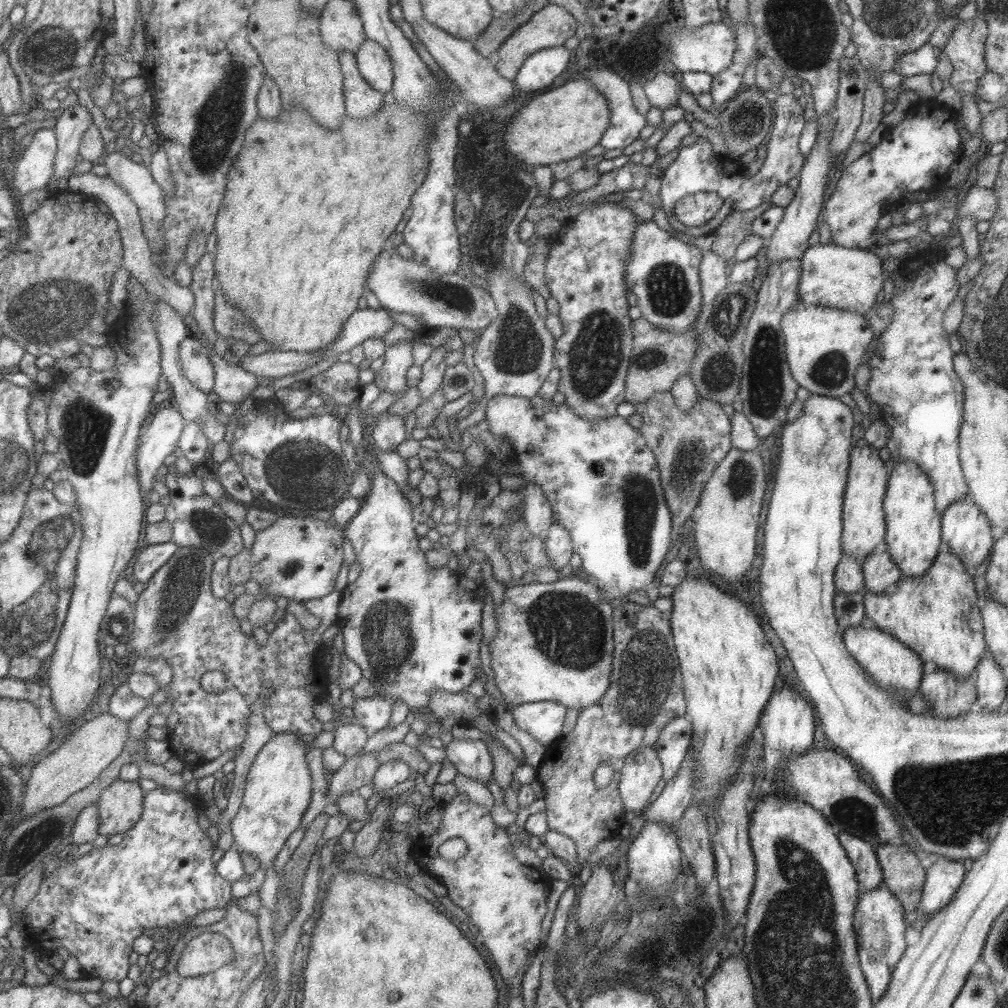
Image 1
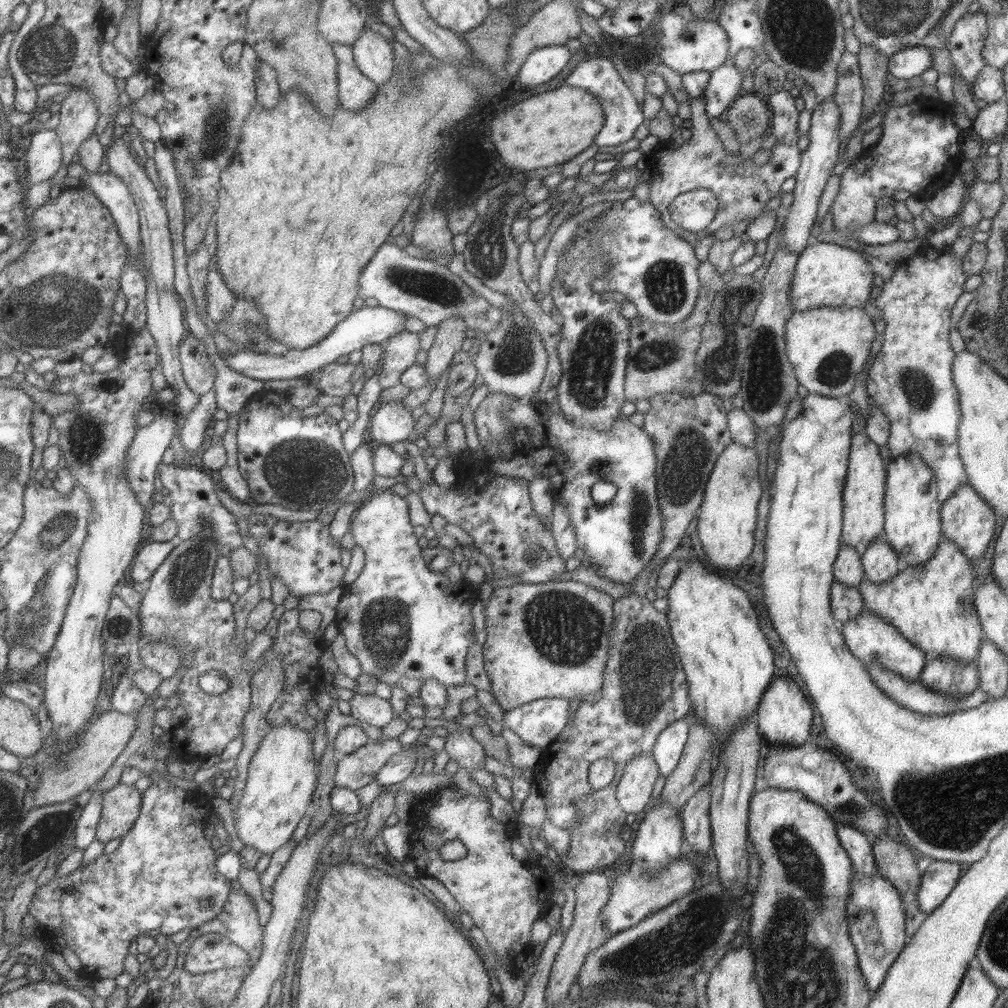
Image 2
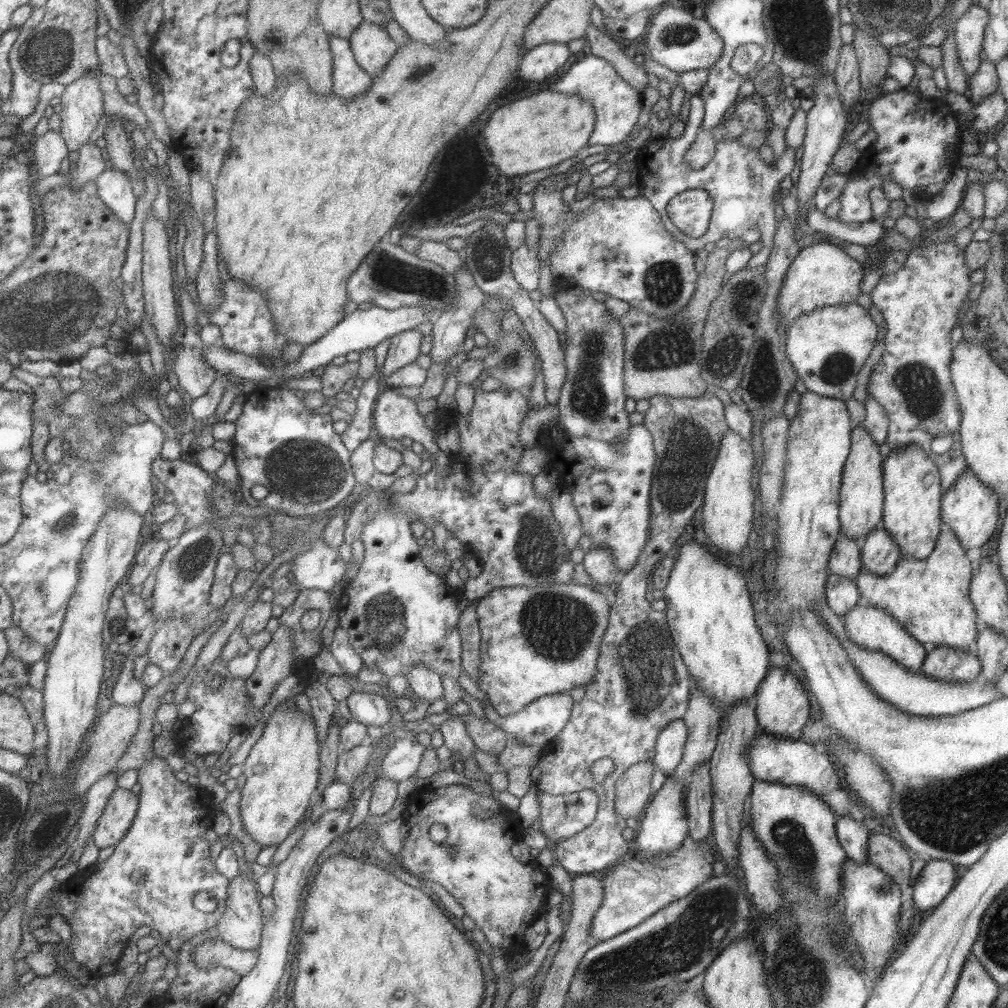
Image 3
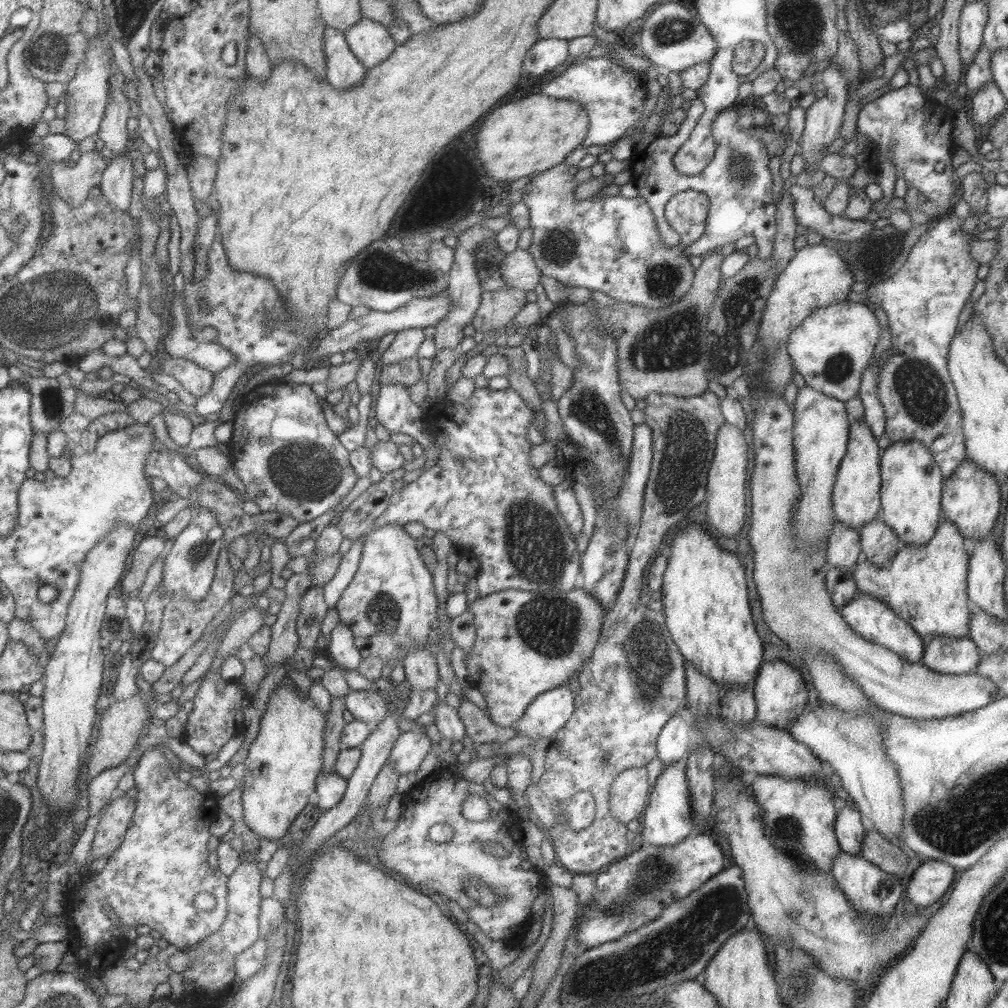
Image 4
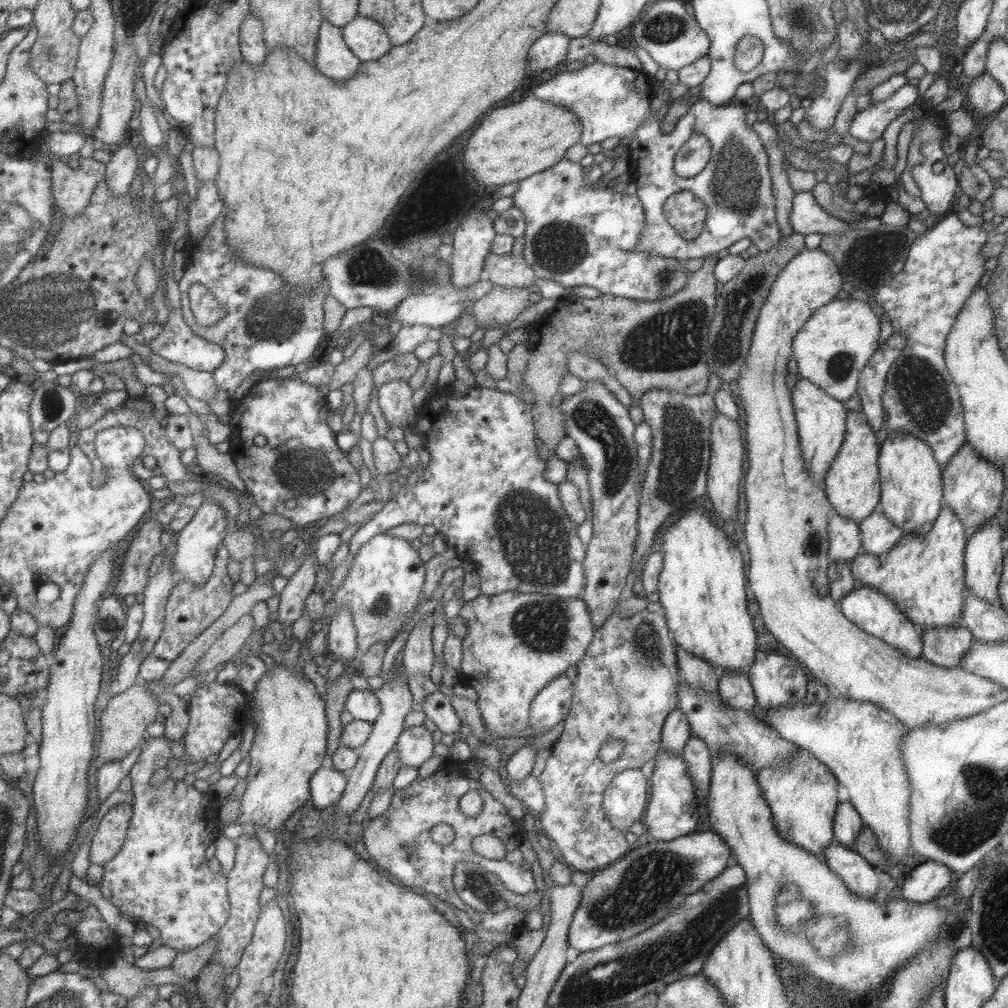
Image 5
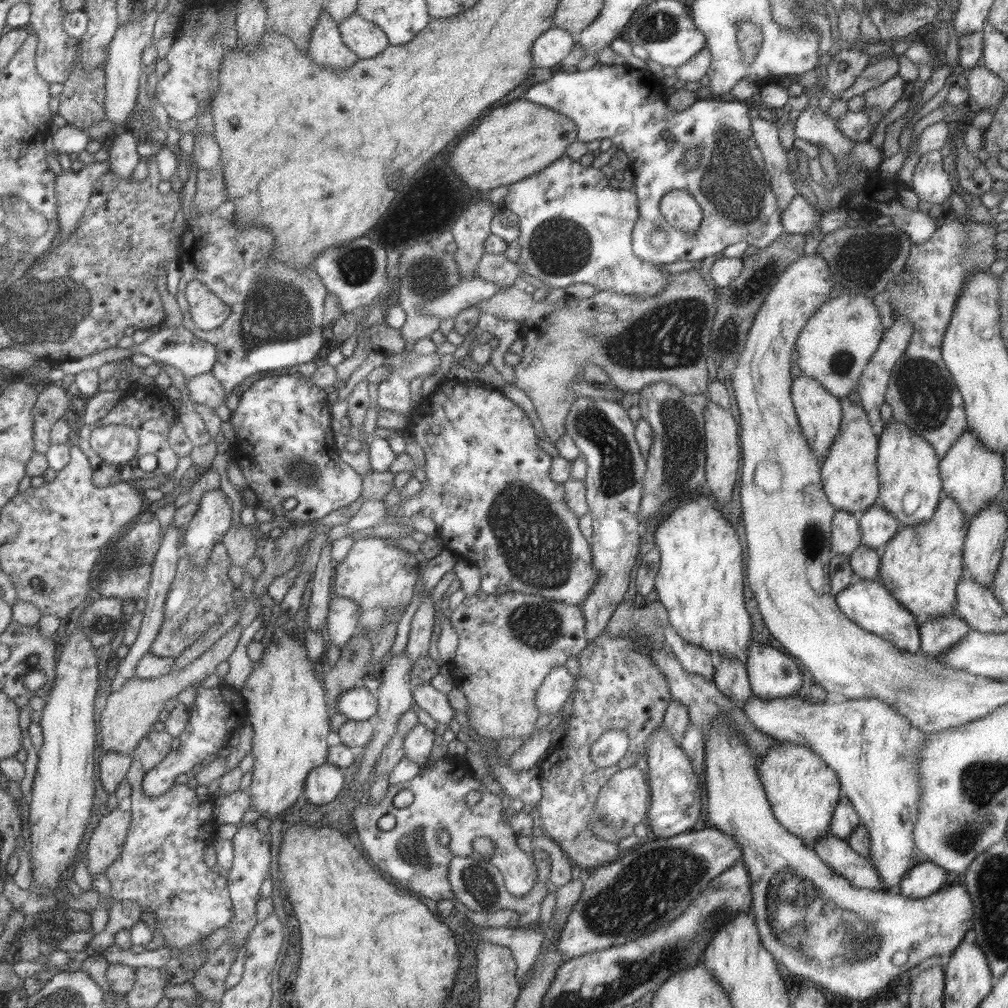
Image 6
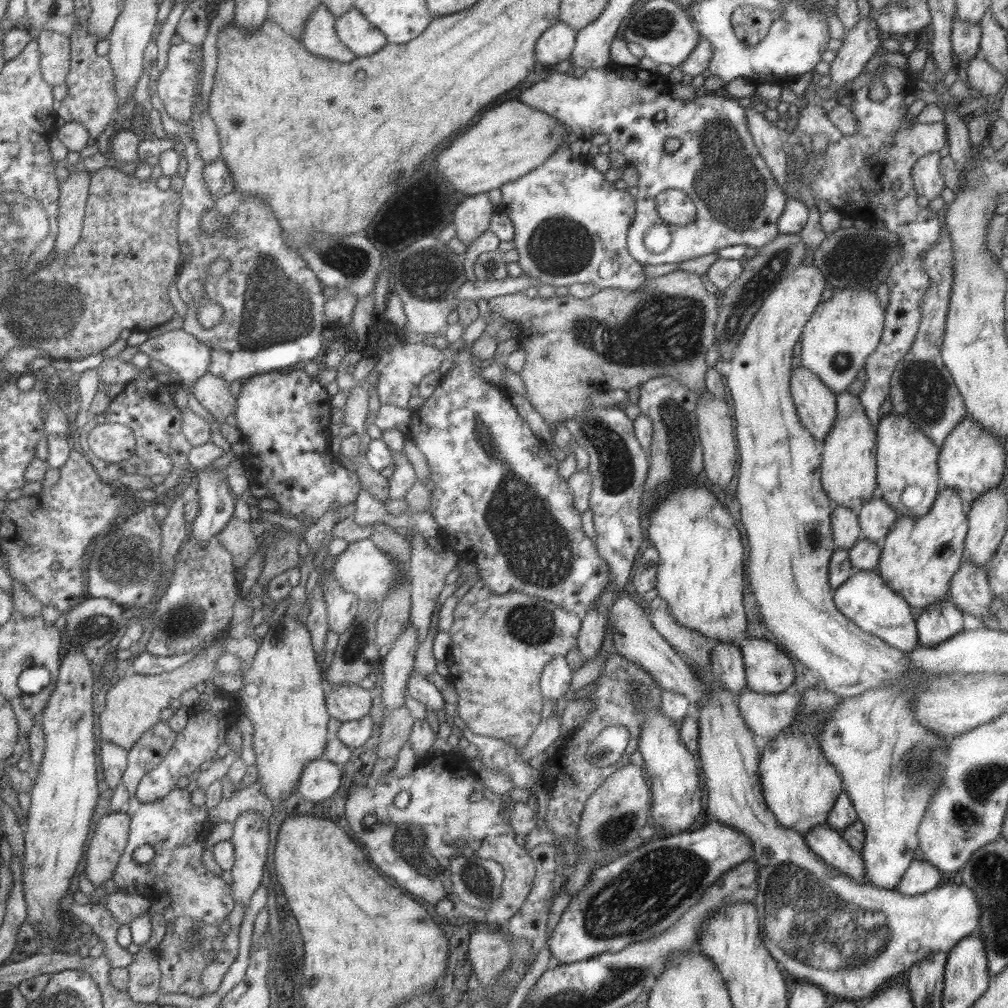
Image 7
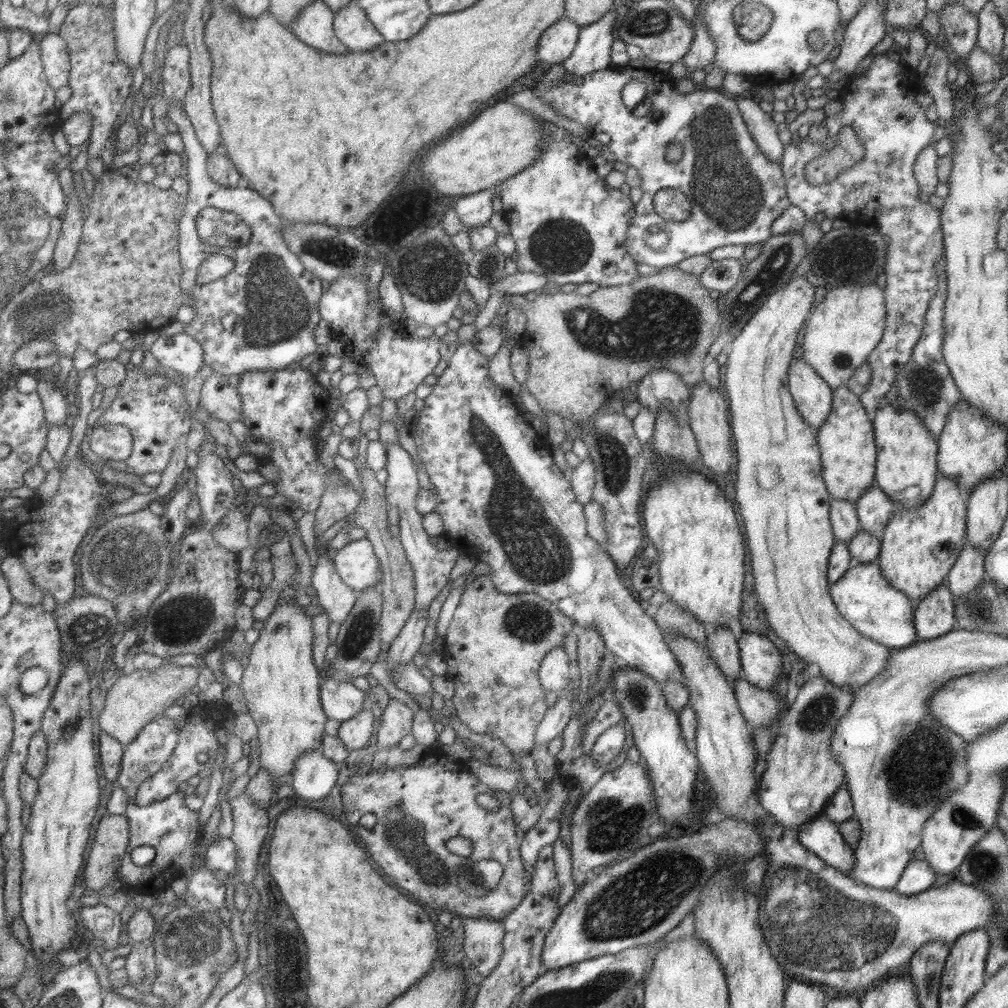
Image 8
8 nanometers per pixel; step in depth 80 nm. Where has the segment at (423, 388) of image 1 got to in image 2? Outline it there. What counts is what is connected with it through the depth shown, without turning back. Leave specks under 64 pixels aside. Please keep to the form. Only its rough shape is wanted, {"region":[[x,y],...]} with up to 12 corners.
{"region":[[461,318],[437,324],[423,366],[427,383],[437,383],[461,349],[466,329]]}

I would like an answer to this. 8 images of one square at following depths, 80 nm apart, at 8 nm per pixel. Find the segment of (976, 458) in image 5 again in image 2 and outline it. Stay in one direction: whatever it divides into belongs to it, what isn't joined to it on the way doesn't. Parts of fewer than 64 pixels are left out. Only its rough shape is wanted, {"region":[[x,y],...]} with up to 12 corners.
{"region":[[969,484],[940,504],[943,538],[980,558],[997,522]]}

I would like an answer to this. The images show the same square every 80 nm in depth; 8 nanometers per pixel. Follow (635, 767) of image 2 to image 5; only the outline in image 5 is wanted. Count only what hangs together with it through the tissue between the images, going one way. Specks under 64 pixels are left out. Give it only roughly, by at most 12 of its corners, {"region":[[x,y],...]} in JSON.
{"region":[[639,769],[615,775],[603,811],[615,833],[627,833],[647,809]]}

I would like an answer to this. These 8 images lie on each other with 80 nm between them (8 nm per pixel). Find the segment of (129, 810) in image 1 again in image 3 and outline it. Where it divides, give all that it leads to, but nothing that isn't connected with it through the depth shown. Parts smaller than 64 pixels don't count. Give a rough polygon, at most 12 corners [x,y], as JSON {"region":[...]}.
{"region":[[115,788],[92,834],[98,851],[115,847],[133,825],[138,796]]}

